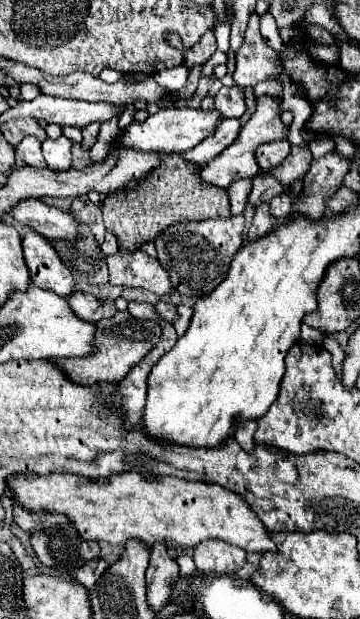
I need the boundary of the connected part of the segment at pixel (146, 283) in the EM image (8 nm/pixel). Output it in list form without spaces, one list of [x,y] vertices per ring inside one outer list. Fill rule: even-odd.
[[[143,251],[131,255],[117,253],[107,257],[109,267],[109,285],[117,287],[141,287],[157,295],[169,295],[173,285],[169,273],[159,265],[157,259],[149,257]]]

